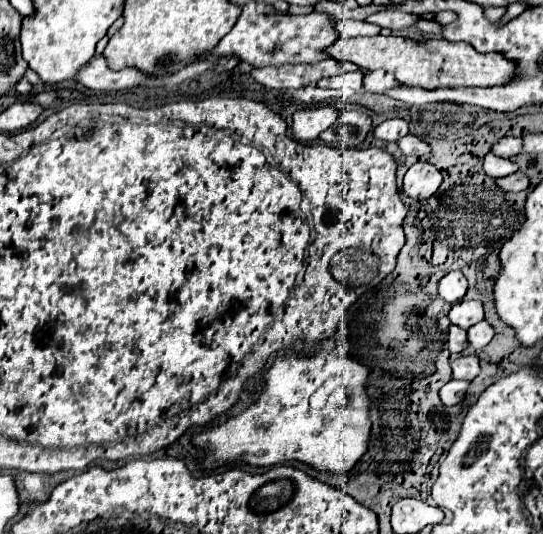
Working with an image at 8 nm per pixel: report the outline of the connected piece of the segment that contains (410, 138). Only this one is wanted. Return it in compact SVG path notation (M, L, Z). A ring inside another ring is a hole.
M405 135L403 139L399 139L397 141L399 143L399 149L403 151L403 155L413 155L413 157L423 157L423 155L427 155L429 151L431 151L431 147L423 141L423 139L419 139L419 137L415 137L415 135Z

